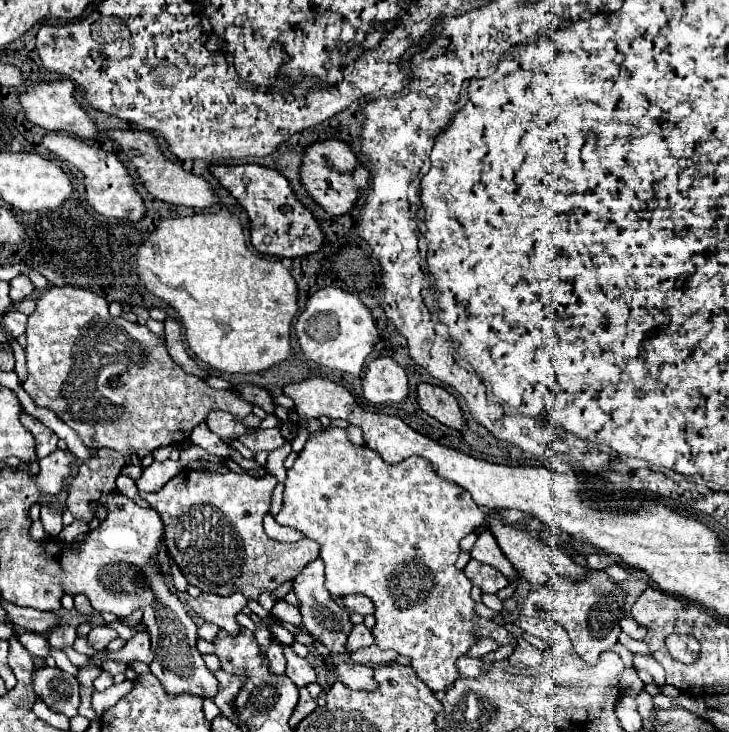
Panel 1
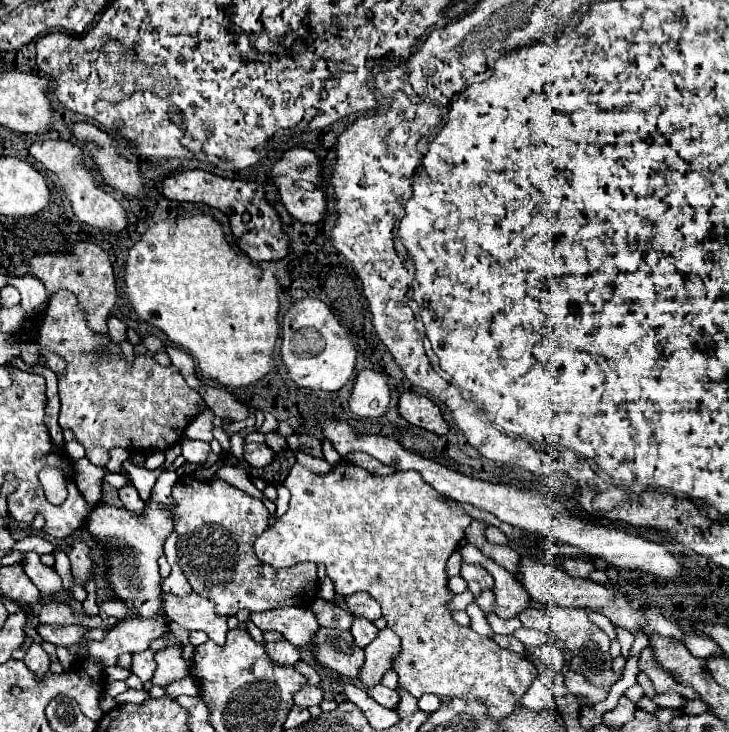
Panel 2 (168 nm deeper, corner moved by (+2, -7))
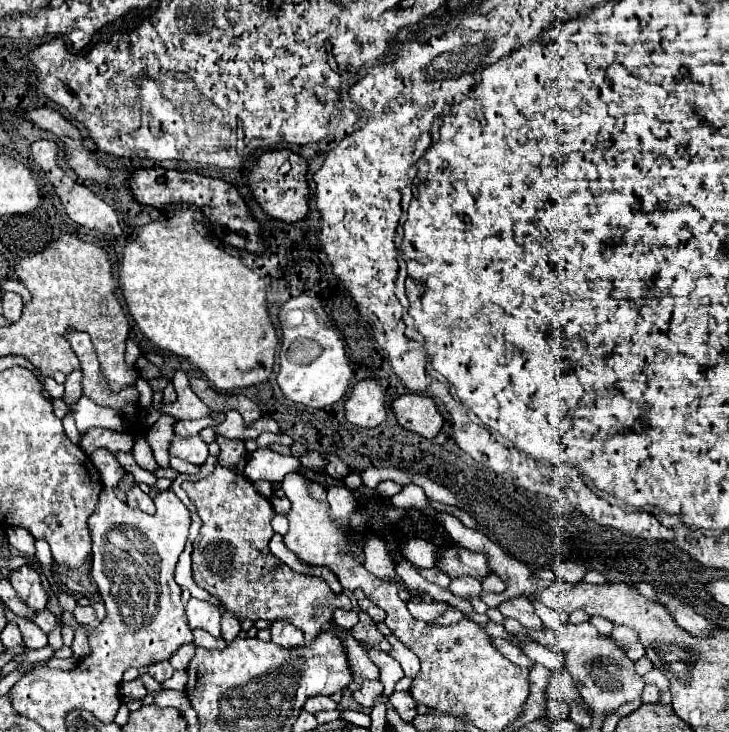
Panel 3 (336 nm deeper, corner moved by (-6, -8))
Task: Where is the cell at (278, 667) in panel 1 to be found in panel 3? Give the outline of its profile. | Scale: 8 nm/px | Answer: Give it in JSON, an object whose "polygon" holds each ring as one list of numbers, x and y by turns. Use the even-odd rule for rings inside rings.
{"polygon":[[273,621,269,631,271,631,271,641,281,647,301,647,305,643,301,629,293,627,287,621]]}

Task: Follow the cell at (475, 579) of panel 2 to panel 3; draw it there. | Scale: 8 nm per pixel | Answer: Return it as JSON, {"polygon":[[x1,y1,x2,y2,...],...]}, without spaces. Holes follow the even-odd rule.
{"polygon":[[459,545,443,547,437,567,443,573,447,573,451,579,475,577,477,581,483,581,493,573,493,569,489,567,489,557,485,553,475,553]]}

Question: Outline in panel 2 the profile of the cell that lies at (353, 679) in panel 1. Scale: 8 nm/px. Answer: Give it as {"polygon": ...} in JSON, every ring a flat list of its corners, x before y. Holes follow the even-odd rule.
{"polygon":[[383,684,369,688,367,694,369,694,377,704,381,704,381,706,385,706,385,708,391,708,391,710,395,710,397,704,399,704,399,694,397,694,397,690,389,690,389,688,385,688]]}

